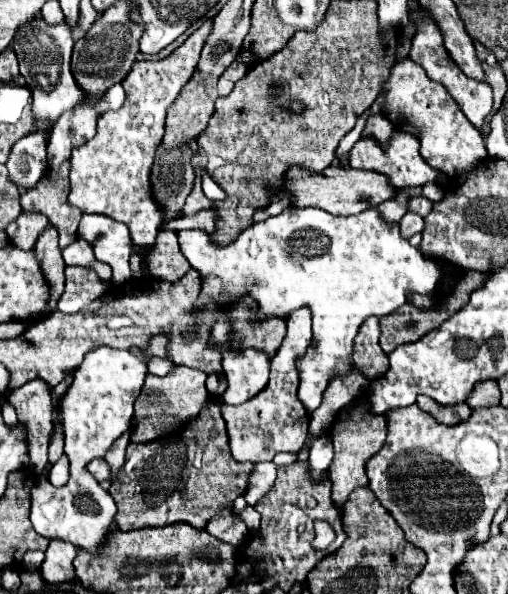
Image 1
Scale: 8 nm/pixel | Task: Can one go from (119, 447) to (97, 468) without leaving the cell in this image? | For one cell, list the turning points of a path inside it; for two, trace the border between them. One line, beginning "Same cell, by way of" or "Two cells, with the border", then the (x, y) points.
Two cells, with the border (104, 457), (107, 461), (107, 464), (109, 464), (109, 469), (111, 470), (111, 476), (109, 477), (107, 483)

